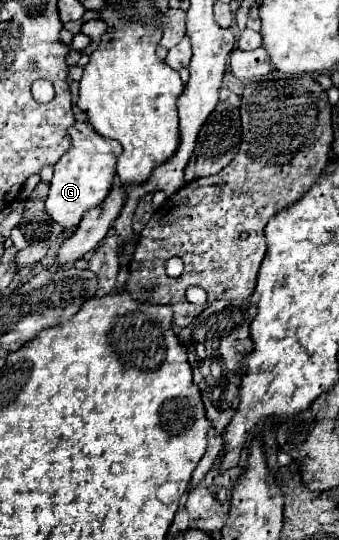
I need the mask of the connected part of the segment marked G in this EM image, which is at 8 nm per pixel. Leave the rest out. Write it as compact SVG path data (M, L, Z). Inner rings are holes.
M86 123L72 125L68 133L72 137L72 147L54 165L54 177L50 181L46 211L64 229L74 229L78 227L82 215L88 209L100 205L100 199L104 199L110 193L116 175L116 161L120 157L122 147L118 141L102 137L92 129L92 125Z

